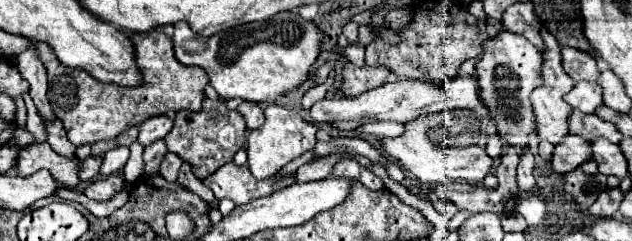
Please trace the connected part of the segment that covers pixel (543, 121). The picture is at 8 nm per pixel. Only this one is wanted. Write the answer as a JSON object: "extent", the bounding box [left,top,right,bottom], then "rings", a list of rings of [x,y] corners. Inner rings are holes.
{"extent":[530,27,574,145],"rings":[[[542,27],[542,37],[546,39],[546,51],[542,55],[544,57],[544,65],[542,65],[542,81],[544,81],[544,85],[540,89],[536,89],[530,99],[532,99],[534,113],[536,113],[536,123],[538,123],[540,139],[550,141],[552,145],[560,145],[564,141],[564,137],[568,135],[568,117],[572,113],[572,109],[564,101],[564,95],[574,87],[574,81],[564,73],[562,59],[560,59],[560,45],[550,35],[550,31],[546,31],[546,27]]]}

